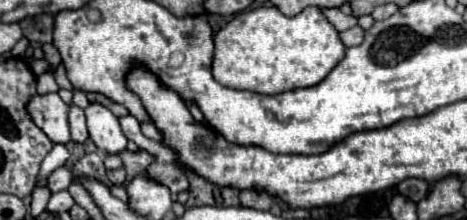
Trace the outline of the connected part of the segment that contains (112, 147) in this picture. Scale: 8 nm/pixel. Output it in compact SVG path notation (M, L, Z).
M90 103L86 107L88 131L90 139L96 143L98 149L106 149L108 153L120 153L126 149L126 137L120 129L118 117L100 103Z

